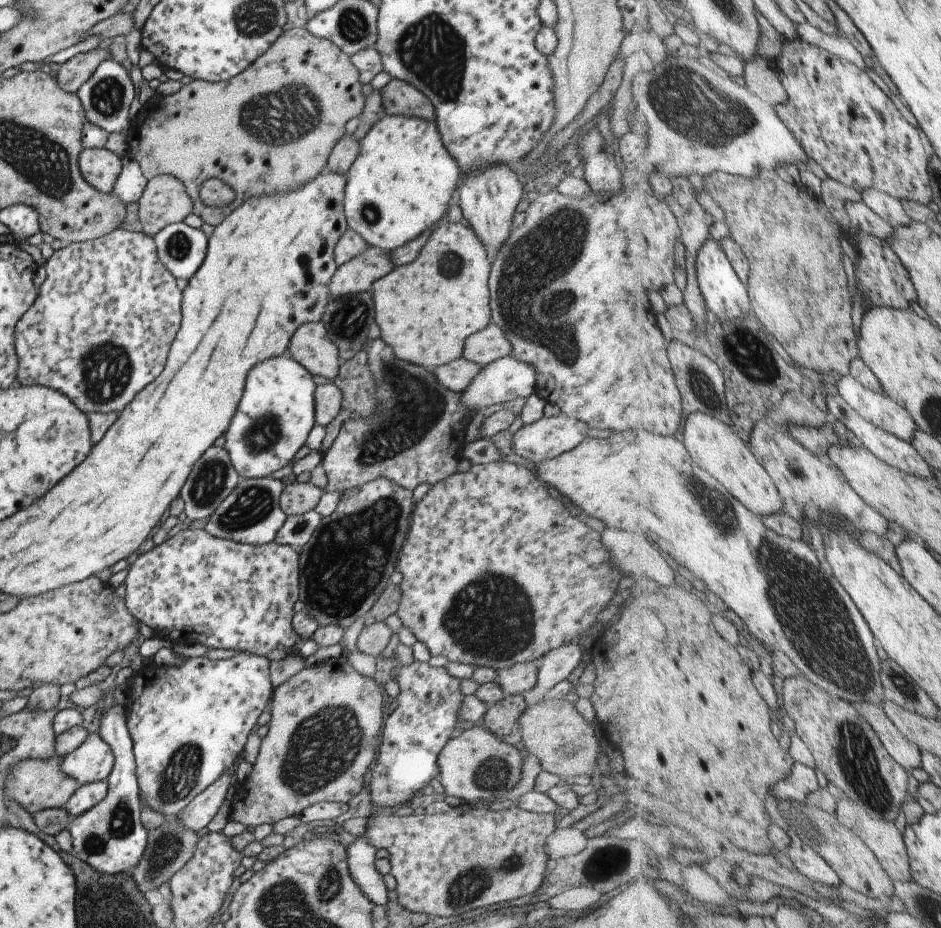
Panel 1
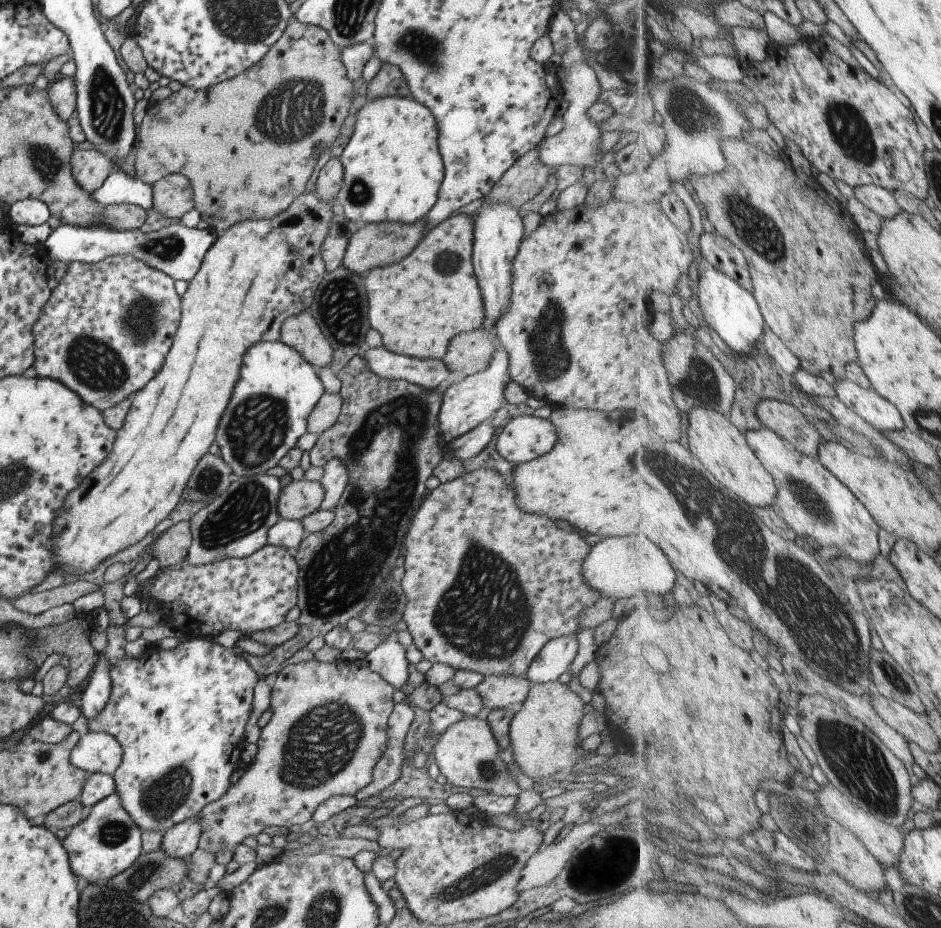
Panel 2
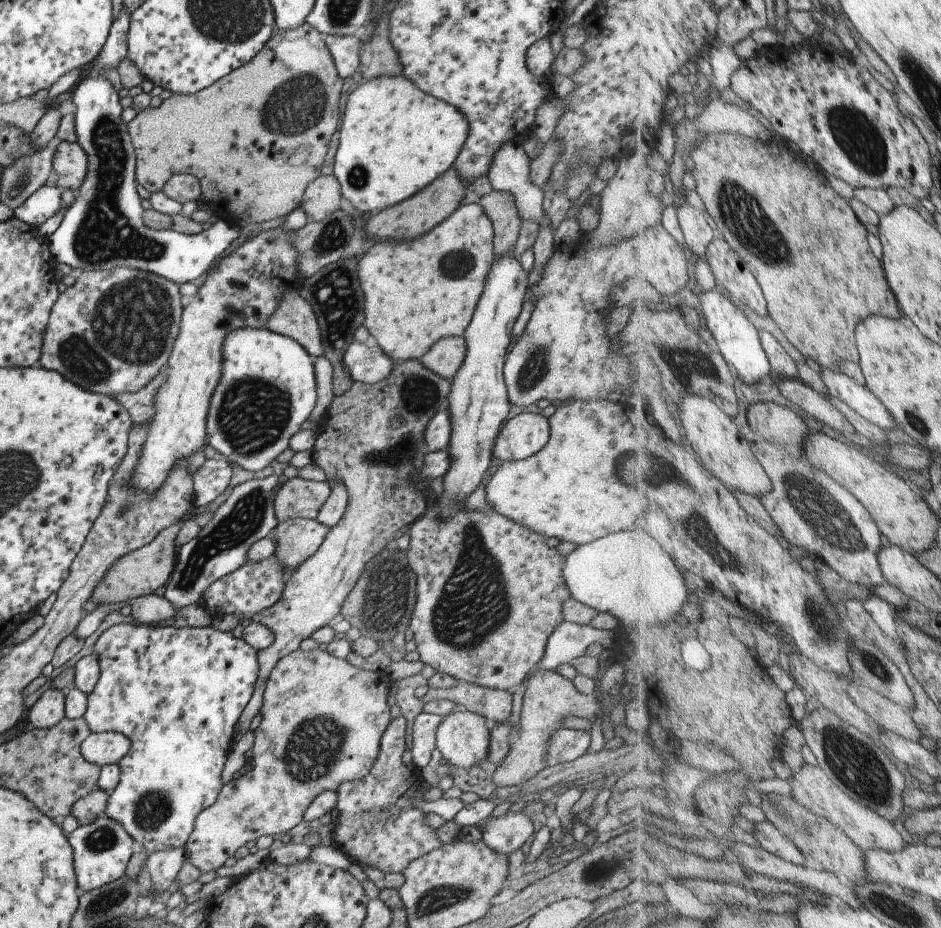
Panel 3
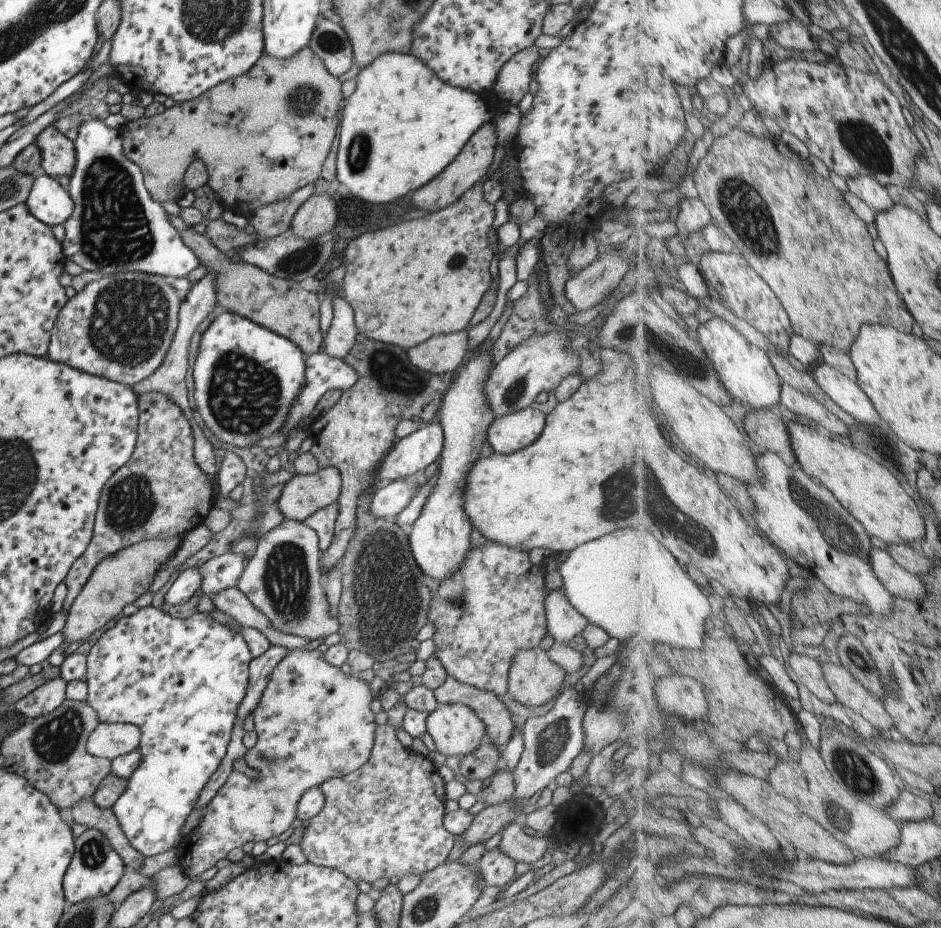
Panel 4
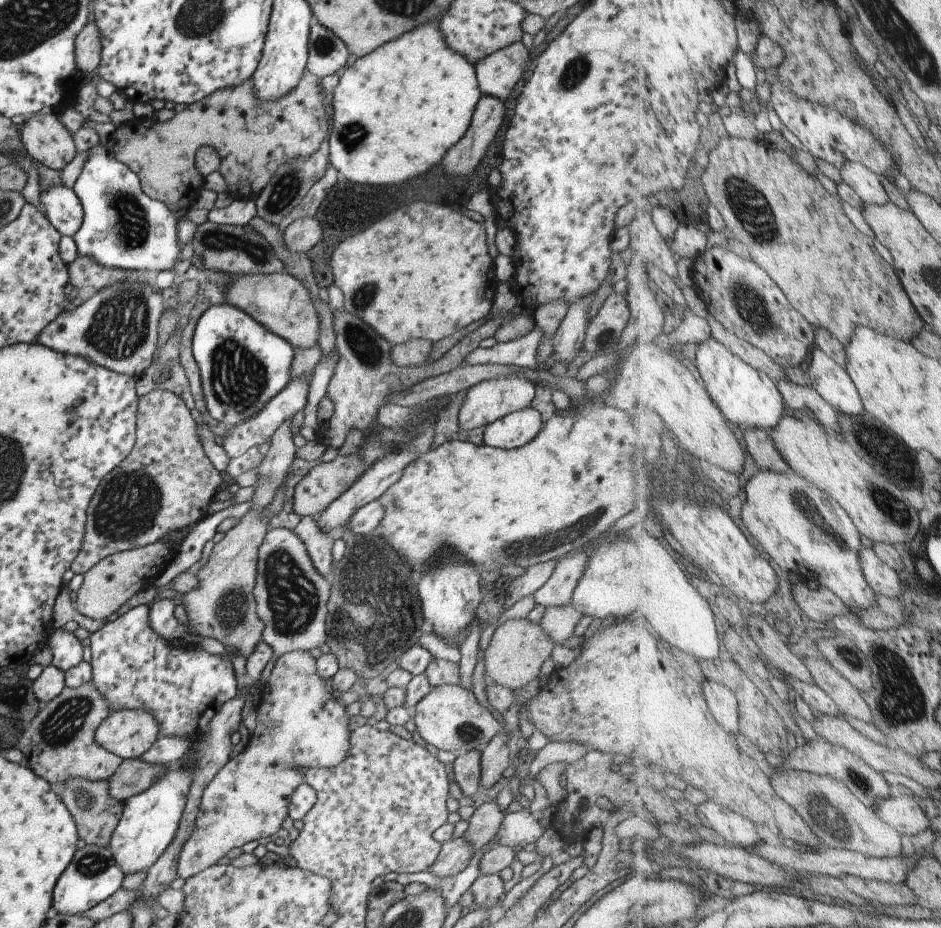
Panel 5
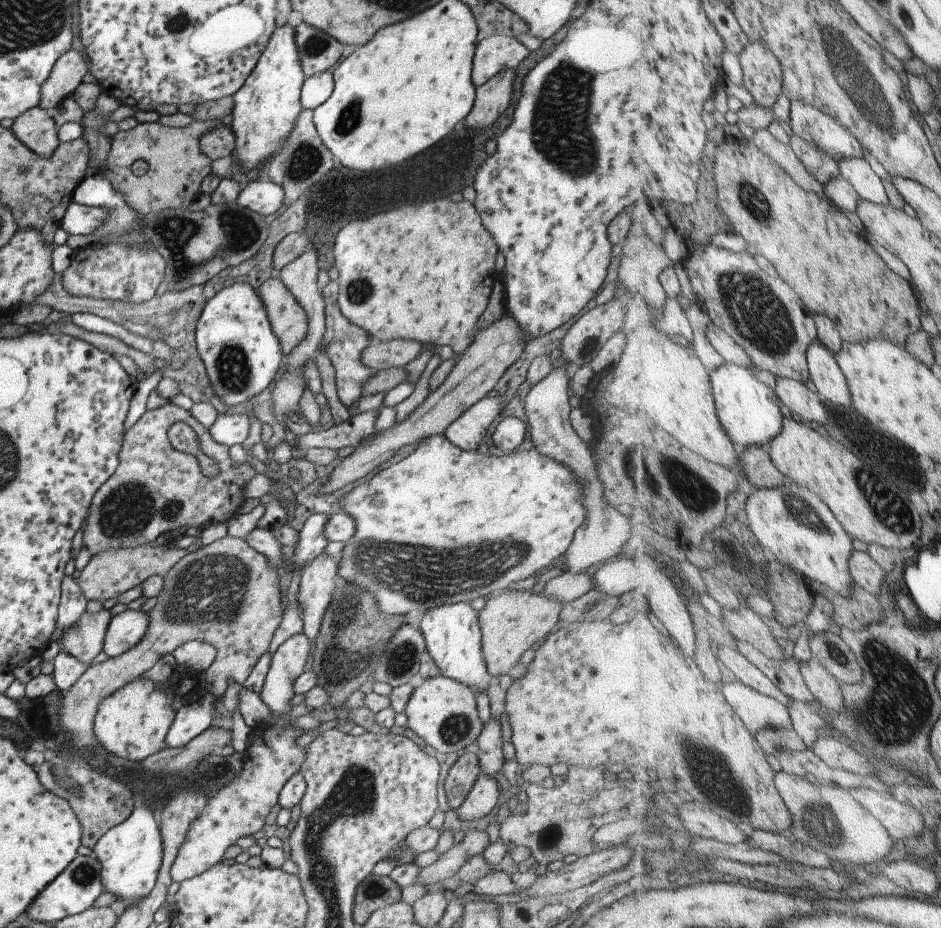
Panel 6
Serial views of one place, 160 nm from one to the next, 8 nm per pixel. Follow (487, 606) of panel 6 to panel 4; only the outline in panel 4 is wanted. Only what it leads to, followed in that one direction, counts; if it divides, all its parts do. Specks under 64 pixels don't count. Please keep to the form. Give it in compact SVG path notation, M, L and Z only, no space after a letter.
M541 648L519 650L507 672L507 685L513 698L530 710L544 705L557 692L565 672Z

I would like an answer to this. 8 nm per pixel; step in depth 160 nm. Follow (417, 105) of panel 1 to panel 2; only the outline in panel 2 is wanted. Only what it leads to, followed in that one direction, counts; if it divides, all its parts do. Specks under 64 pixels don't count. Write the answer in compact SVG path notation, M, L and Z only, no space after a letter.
M381 63L377 74L366 84L367 100L375 100L375 98L383 98L383 96L410 98L409 88L403 79L403 74L391 64Z

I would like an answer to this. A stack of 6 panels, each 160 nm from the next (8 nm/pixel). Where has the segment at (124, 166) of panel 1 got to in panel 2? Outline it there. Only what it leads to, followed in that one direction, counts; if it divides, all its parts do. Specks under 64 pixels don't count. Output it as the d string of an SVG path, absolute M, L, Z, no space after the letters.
M115 169L100 188L89 196L100 204L123 203L139 206L144 210L151 206L151 188L141 182L138 176L128 175L120 169Z

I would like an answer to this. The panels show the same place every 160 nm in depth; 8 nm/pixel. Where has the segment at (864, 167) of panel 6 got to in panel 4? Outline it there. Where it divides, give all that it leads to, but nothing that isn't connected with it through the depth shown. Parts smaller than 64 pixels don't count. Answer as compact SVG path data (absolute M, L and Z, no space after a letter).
M859 176L859 178L846 180L850 192L859 196L876 213L891 210L895 205L887 187L879 184L871 176Z

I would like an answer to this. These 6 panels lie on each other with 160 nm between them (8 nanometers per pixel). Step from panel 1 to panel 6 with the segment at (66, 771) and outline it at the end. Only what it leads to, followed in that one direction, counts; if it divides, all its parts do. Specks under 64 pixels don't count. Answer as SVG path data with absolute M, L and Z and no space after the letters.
M135 677L130 683L125 683L124 687L102 698L98 704L92 720L92 733L96 742L116 757L130 761L142 761L158 750L165 748L166 734L174 719L176 706L179 706L179 704L174 704L176 701L173 695L166 693L163 689L156 689L156 684L153 681Z

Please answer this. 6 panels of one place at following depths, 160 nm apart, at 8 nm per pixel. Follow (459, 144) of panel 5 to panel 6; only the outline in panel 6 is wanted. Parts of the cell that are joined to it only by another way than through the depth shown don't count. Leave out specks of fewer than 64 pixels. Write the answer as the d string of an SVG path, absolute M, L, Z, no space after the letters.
M503 67L485 84L476 88L474 101L469 114L465 117L464 126L474 129L490 126L507 108L513 79L513 69Z

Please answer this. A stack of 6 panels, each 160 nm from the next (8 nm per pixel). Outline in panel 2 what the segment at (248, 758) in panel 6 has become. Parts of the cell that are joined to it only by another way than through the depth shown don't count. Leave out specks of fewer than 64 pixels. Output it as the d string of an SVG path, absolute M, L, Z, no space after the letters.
M311 658L311 660L305 660L305 662L283 666L283 668L273 675L271 680L273 685L271 686L268 710L270 718L265 726L260 728L259 739L256 743L257 752L253 761L250 762L251 766L241 774L241 777L235 784L231 784L227 788L221 800L212 801L199 812L201 832L199 832L197 848L214 856L219 852L234 850L235 846L239 846L242 839L247 838L247 836L257 837L261 833L261 830L265 830L267 826L280 826L288 830L291 826L307 822L311 819L315 808L321 802L327 800L327 798L333 796L355 796L361 788L370 784L373 766L379 760L379 756L383 755L384 749L387 748L386 723L393 707L392 694L394 689L381 676L378 676L375 672L371 672L365 662L348 663L347 660L338 659L334 663L324 664Z

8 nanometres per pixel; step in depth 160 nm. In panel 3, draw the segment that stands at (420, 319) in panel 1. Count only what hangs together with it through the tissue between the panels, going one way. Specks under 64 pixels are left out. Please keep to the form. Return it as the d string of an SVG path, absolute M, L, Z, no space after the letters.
M463 204L459 206L454 212L451 212L440 224L437 224L433 230L429 230L427 234L415 238L415 240L401 240L401 242L377 242L373 244L367 254L363 258L358 258L357 262L357 276L359 276L359 284L361 284L361 292L363 292L363 324L362 326L367 330L370 336L370 342L374 343L380 350L393 361L402 362L407 359L420 360L420 356L427 353L427 350L433 346L433 342L441 336L462 336L465 328L469 325L475 304L481 296L483 290L483 278L487 276L487 266L491 262L492 255L492 239L493 230L489 218L483 214L483 210L479 204Z

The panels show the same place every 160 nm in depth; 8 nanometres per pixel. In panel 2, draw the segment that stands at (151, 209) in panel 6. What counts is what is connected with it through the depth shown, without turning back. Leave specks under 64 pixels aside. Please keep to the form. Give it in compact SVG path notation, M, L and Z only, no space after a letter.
M291 19L277 42L265 52L265 56L259 62L253 64L248 70L204 90L195 90L195 88L189 88L189 86L181 86L177 92L173 92L165 100L148 105L143 120L135 128L135 141L131 146L135 175L138 176L141 182L145 182L149 186L170 173L182 175L191 184L194 208L199 212L200 220L205 222L208 229L217 236L223 233L223 230L227 230L229 226L240 221L267 220L267 218L278 216L289 207L289 204L297 196L304 194L305 186L307 186L307 181L311 178L319 152L330 148L331 144L337 140L341 124L343 124L343 120L349 114L354 85L347 78L345 68L341 63L340 50L339 47L331 42L323 28L311 24L301 24L296 19Z

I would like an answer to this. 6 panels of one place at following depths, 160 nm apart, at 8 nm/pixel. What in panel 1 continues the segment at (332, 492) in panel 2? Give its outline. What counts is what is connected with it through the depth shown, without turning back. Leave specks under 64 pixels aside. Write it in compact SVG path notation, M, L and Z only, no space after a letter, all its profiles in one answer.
M369 339L361 350L367 356L377 404L369 416L343 422L338 436L321 458L327 477L323 492L353 490L375 478L387 478L409 492L419 484L433 488L457 470L461 442L455 442L459 440L455 434L463 436L463 420L469 419L475 410L463 406L461 394L440 386L423 366L397 360L381 340Z

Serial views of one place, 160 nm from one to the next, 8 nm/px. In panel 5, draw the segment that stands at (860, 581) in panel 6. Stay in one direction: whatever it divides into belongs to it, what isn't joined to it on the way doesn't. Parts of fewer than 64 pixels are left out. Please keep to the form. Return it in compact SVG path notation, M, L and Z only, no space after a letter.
M862 547L861 563L866 579L871 585L871 588L874 588L876 594L885 595L894 599L903 597L901 580L899 580L899 576L897 576L899 570L883 562L883 560L877 556L873 547Z

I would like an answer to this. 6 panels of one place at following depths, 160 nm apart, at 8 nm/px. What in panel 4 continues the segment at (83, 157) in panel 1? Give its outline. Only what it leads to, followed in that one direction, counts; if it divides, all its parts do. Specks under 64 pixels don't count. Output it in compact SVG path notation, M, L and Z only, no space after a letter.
M54 125L47 126L43 128L33 142L37 144L40 154L40 165L44 174L49 176L49 178L55 178L60 176L71 176L75 168L75 149L72 140L69 140L66 136L63 136Z

